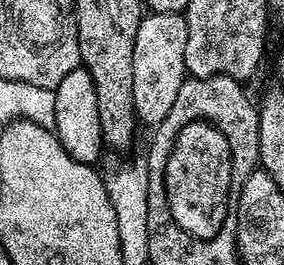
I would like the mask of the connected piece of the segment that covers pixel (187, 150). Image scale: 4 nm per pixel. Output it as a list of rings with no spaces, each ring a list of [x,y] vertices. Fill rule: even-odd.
[[[204,120],[191,122],[190,125],[184,126],[180,132],[184,134],[184,159],[168,159],[164,174],[164,188],[168,203],[175,214],[184,215],[186,233],[190,233],[197,241],[203,243],[216,238],[230,211],[229,183],[232,180],[232,154],[225,135],[212,123],[207,123]]]

